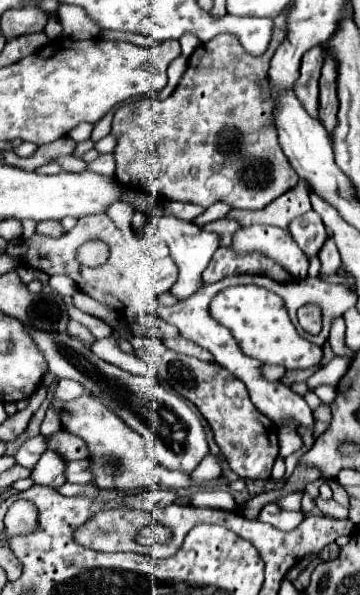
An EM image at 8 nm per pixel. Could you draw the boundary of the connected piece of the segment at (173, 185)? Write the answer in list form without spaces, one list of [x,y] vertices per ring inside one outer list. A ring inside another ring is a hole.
[[[275,27],[267,53],[259,57],[247,55],[247,51],[239,47],[239,39],[231,39],[231,35],[217,35],[193,51],[187,71],[165,101],[145,97],[141,101],[119,107],[111,129],[111,133],[117,137],[117,147],[113,151],[117,161],[117,181],[127,189],[159,193],[171,201],[195,203],[203,207],[223,201],[235,209],[263,209],[273,199],[295,187],[299,177],[281,151],[273,119],[273,97],[267,91],[269,61],[275,49],[283,43],[285,35],[287,33],[283,29]],[[145,111],[153,111],[153,121],[147,121]],[[231,135],[239,139],[235,151],[227,151],[223,147]]]

